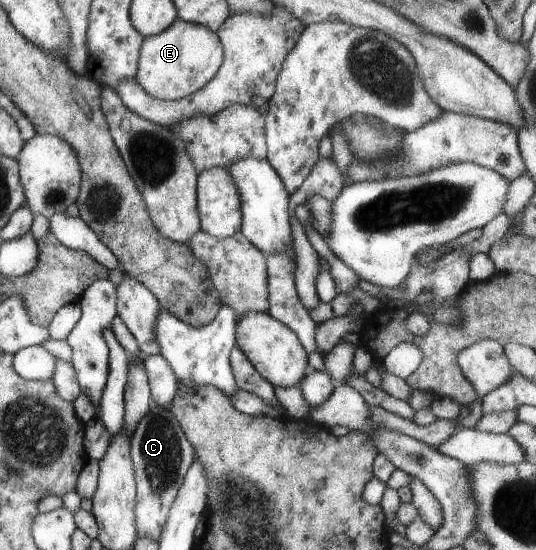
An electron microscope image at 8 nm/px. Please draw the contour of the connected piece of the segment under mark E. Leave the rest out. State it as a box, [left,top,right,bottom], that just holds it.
[135,19,223,101]

